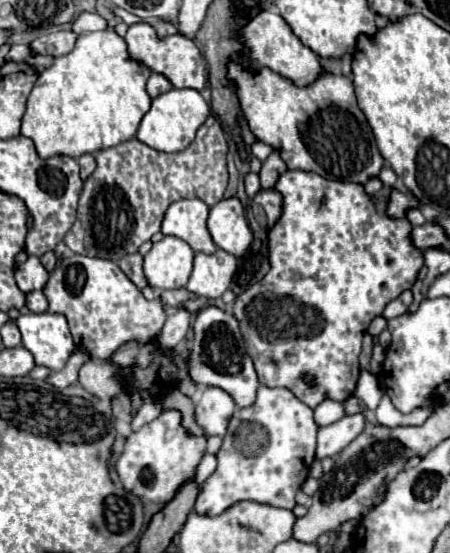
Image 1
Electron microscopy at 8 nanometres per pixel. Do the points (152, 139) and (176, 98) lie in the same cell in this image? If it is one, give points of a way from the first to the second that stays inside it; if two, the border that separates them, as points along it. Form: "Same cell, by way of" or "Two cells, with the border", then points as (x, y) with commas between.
Same cell, by way of (171, 126)

